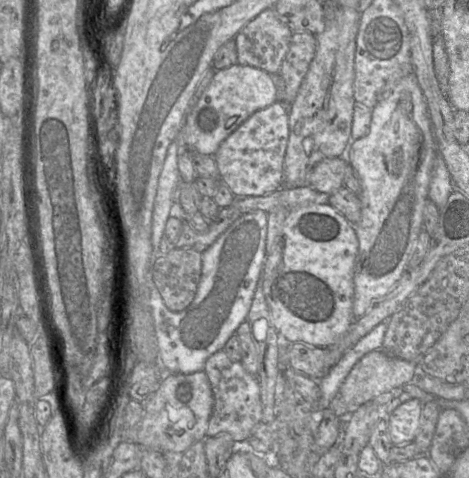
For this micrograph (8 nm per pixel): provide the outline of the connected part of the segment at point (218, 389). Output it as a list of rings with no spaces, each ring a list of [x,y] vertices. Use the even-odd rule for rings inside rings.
[[[224,350],[215,352],[207,359],[204,371],[209,379],[214,398],[207,437],[215,437],[220,432],[225,432],[231,435],[240,451],[250,450],[247,440],[256,425],[262,421],[260,384],[257,375],[248,373],[241,362],[232,361]]]

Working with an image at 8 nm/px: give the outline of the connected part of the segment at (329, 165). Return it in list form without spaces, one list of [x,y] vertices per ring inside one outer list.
[[[340,157],[325,158],[310,171],[305,185],[331,195],[344,186],[346,168],[347,162]]]

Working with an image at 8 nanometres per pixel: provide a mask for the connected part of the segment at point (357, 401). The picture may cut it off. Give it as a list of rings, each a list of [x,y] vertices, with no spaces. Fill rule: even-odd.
[[[382,349],[371,351],[354,365],[328,408],[337,417],[353,414],[362,405],[373,401],[380,394],[414,382],[416,377],[417,364],[392,357]]]

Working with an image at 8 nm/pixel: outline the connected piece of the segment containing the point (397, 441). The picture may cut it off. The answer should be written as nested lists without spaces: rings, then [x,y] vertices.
[[[411,399],[398,406],[388,417],[388,429],[393,445],[407,445],[414,441],[420,424],[423,403]]]

